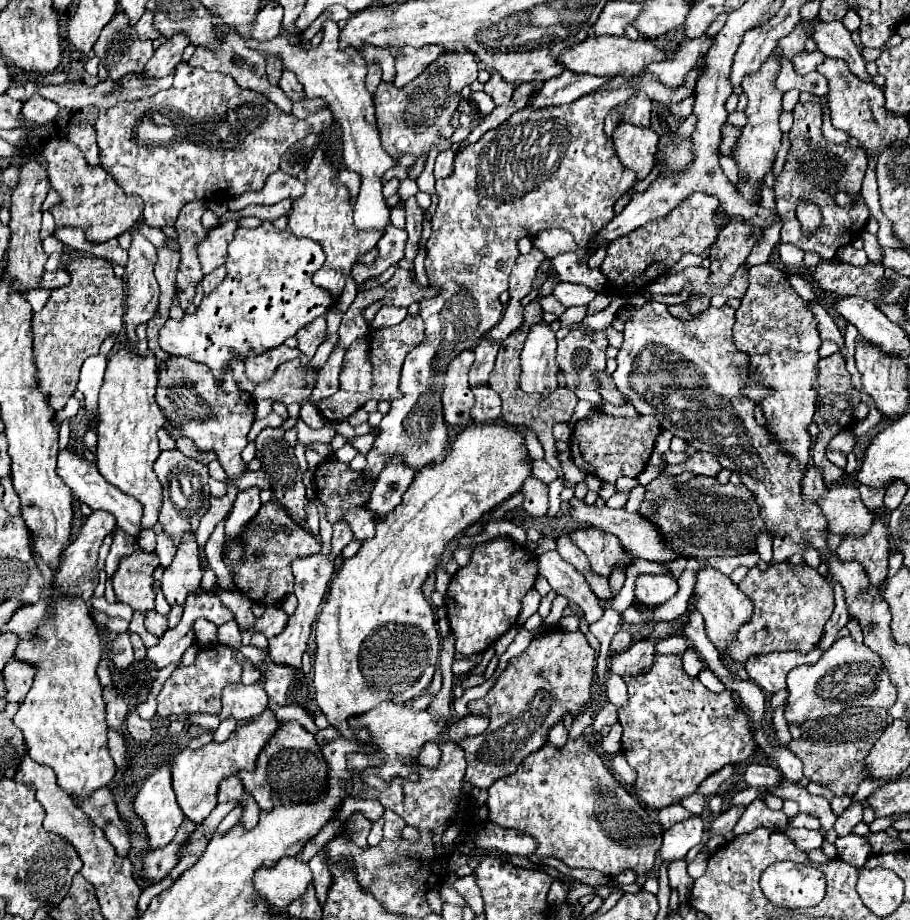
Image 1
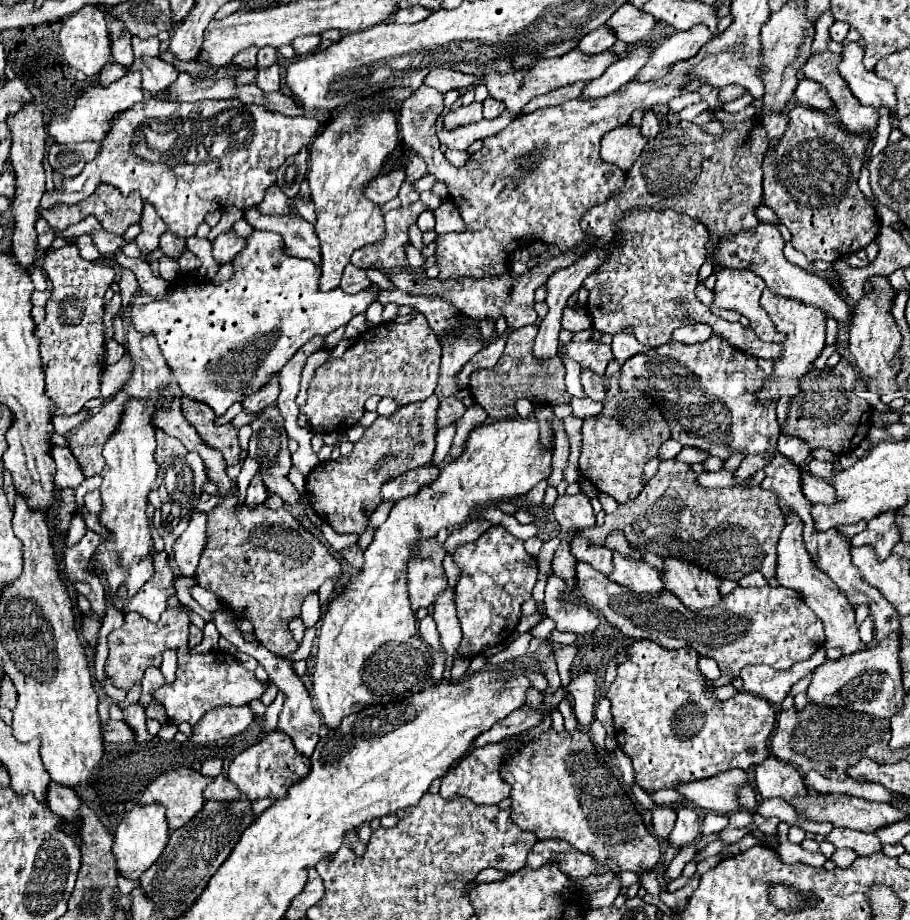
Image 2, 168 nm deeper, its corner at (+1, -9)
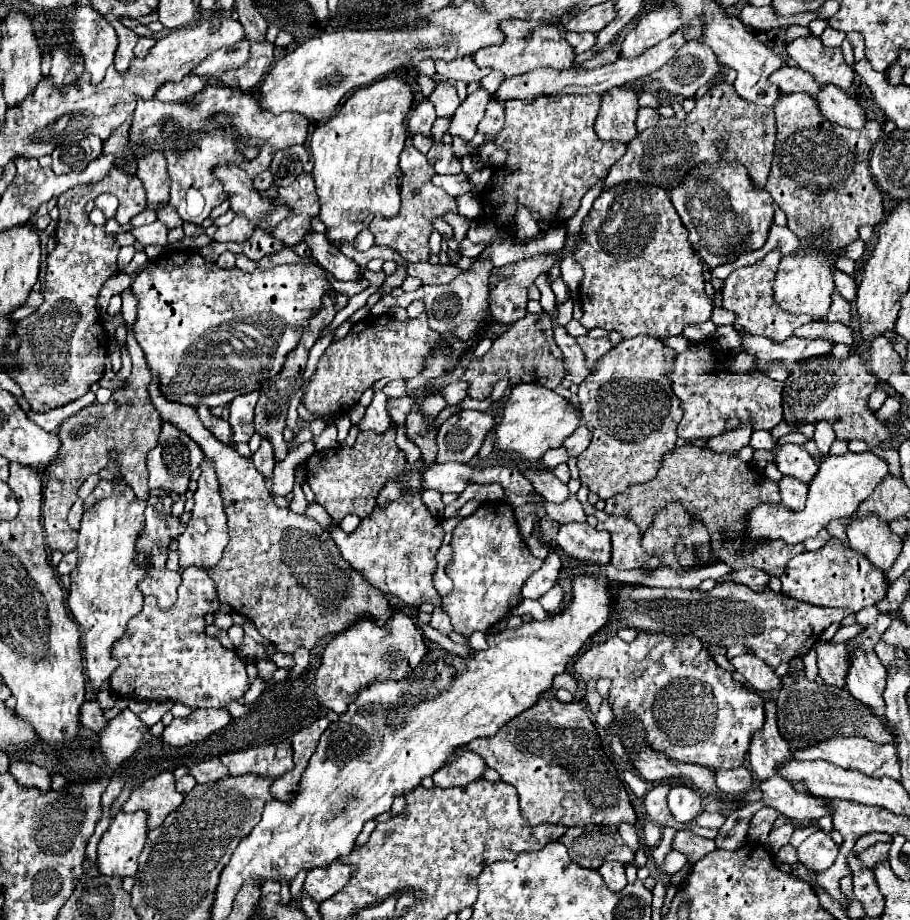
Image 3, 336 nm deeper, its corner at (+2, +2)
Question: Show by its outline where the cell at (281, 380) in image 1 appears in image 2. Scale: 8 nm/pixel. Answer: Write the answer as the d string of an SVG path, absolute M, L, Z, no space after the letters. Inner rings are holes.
M416 314L406 324L382 322L360 334L342 358L322 364L310 380L308 400L300 408L308 416L312 430L318 434L338 432L352 428L364 414L364 402L370 396L388 396L406 406L426 400L434 394L442 346L436 334L428 328L426 316Z

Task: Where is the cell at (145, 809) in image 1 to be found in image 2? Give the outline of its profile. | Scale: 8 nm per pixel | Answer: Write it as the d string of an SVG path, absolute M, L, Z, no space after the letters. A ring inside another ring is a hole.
M160 802L132 808L126 814L126 818L120 822L114 834L112 852L118 862L118 872L122 872L130 880L138 880L142 872L146 872L164 852L168 838L170 838L170 828L168 828L168 818L166 818L166 808Z

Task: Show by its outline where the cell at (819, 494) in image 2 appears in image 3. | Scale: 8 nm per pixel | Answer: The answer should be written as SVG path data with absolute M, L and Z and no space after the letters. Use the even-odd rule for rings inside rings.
M787 443L775 449L775 463L783 475L793 475L807 483L811 483L811 479L819 469L819 465L803 449L803 445L793 445L793 443Z

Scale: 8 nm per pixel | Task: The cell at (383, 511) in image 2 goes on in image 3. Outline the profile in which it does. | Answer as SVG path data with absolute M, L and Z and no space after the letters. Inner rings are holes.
M425 490L422 493L422 501L425 503L431 514L435 517L441 517L445 508L442 502L441 494L436 490Z

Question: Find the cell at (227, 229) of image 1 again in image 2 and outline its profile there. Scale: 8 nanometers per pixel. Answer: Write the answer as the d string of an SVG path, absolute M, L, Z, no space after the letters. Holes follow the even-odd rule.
M234 230L230 232L224 232L220 234L216 240L214 240L214 260L218 264L226 264L226 262L232 262L234 256L246 246L246 242L242 238L236 236Z

